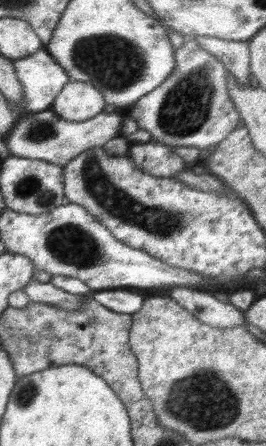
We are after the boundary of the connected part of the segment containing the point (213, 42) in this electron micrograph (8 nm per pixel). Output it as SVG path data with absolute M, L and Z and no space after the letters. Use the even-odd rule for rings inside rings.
M192 36L192 39L197 41L199 47L203 47L205 51L215 55L217 59L224 65L225 72L237 78L237 84L250 83L250 57L249 40L231 41L211 36Z

